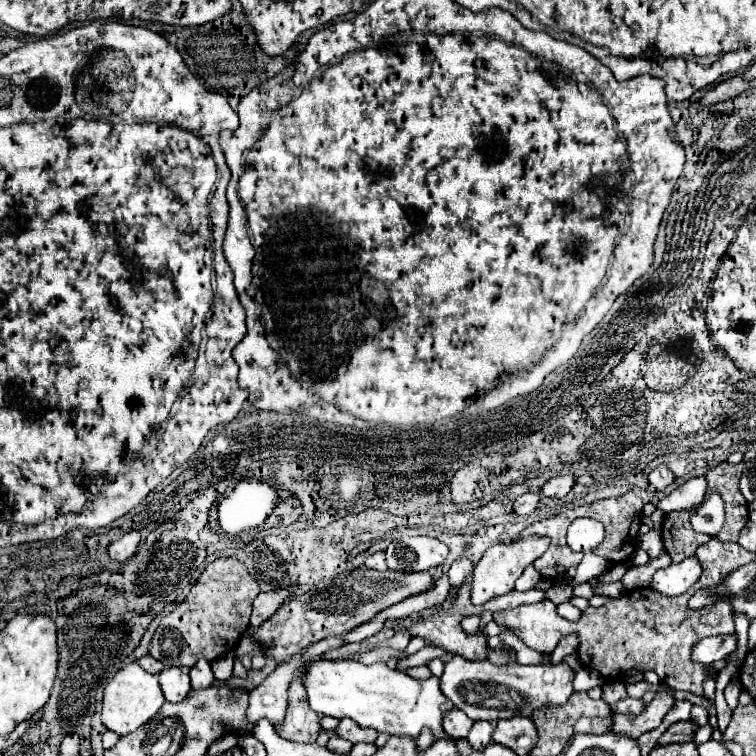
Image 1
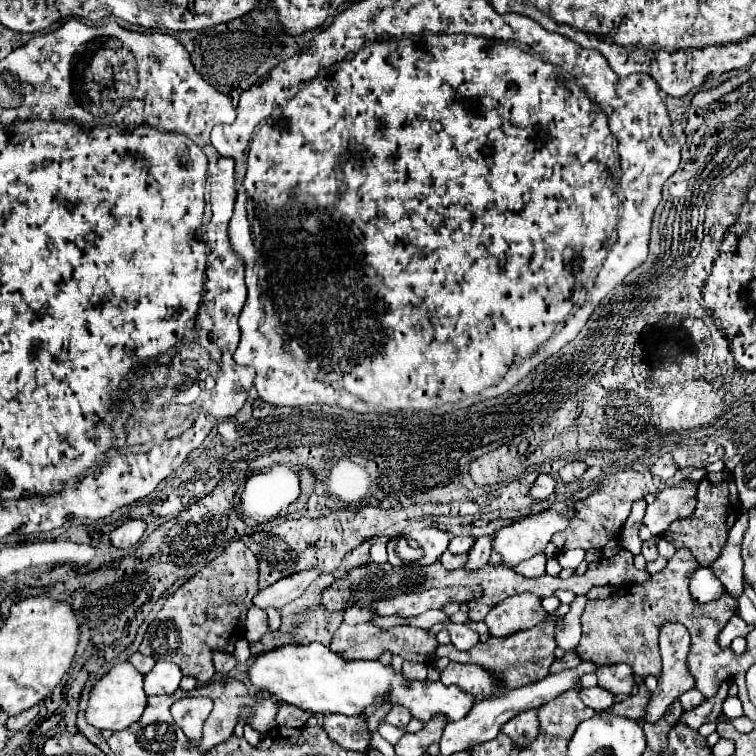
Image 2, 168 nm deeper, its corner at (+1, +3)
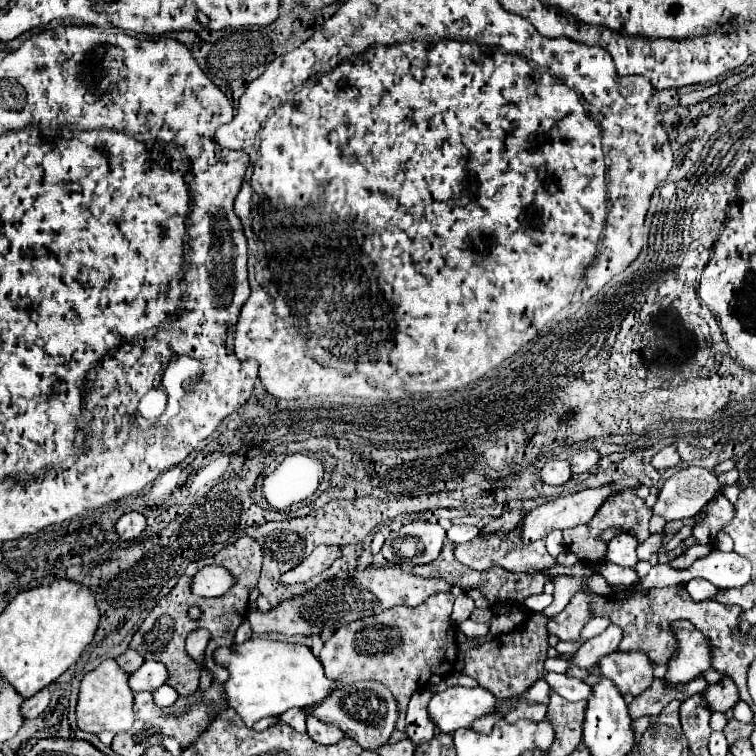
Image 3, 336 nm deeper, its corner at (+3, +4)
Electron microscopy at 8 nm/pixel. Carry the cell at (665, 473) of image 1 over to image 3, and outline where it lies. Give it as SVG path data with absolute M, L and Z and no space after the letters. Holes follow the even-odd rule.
M669 445L669 447L661 449L661 451L653 457L651 465L653 465L657 471L665 471L665 469L675 467L679 461L681 461L681 459L679 459L679 453L677 453L675 445Z

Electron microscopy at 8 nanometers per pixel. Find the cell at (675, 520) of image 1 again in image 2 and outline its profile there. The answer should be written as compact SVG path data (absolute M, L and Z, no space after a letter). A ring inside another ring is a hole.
M729 470L717 472L717 474L707 474L699 484L699 494L697 496L699 498L697 498L695 514L691 518L675 520L663 532L663 538L669 544L673 544L675 548L689 548L695 554L695 558L699 560L701 566L711 566L711 562L719 556L719 552L721 552L721 548L727 540L727 532L735 524L735 520L739 516L739 510L741 510L733 474ZM729 500L731 500L731 508L729 508Z

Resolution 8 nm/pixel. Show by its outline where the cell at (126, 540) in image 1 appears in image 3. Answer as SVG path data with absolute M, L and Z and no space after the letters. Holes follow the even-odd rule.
M135 511L133 513L125 513L117 521L115 529L117 529L117 535L121 539L135 539L145 531L145 517L141 513L135 513Z

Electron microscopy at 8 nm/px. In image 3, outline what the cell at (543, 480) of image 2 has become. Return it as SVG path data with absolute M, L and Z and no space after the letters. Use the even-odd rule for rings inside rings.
M547 461L541 469L541 481L547 485L563 485L571 477L569 461Z

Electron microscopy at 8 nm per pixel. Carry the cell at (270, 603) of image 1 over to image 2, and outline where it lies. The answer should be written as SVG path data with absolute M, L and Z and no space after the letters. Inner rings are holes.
M311 568L311 570L299 572L299 574L291 574L283 580L277 580L271 588L259 590L253 598L253 604L263 610L269 606L283 608L287 602L299 598L317 576L319 576L319 570Z

